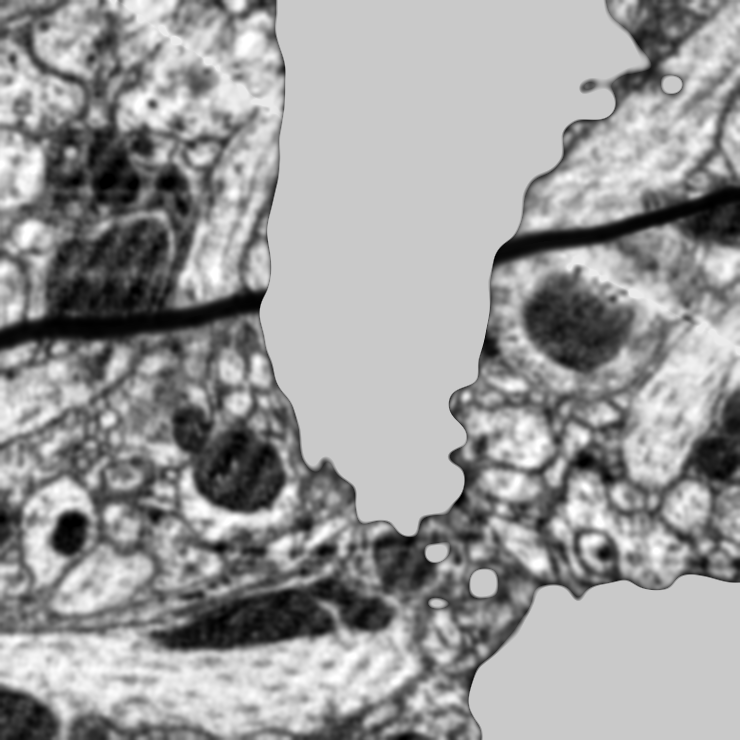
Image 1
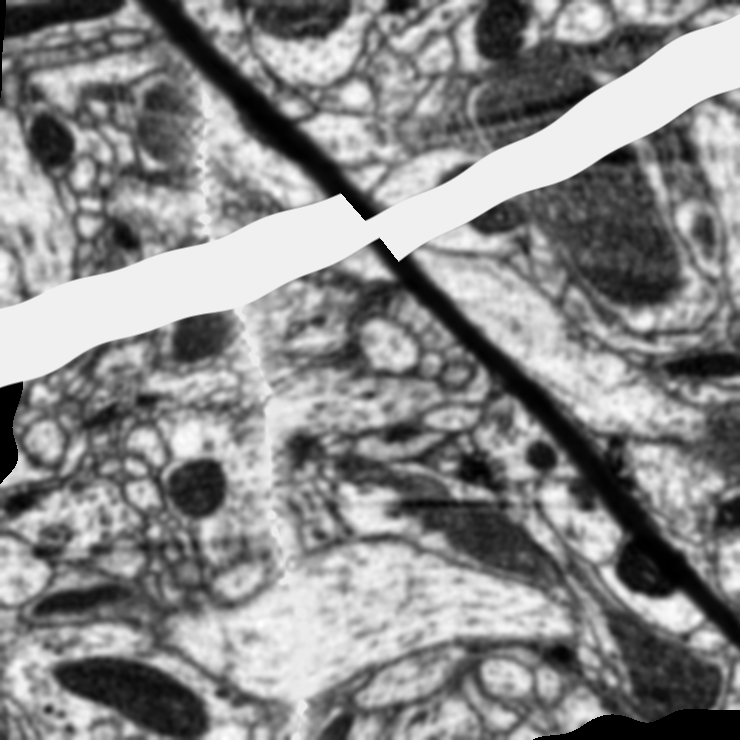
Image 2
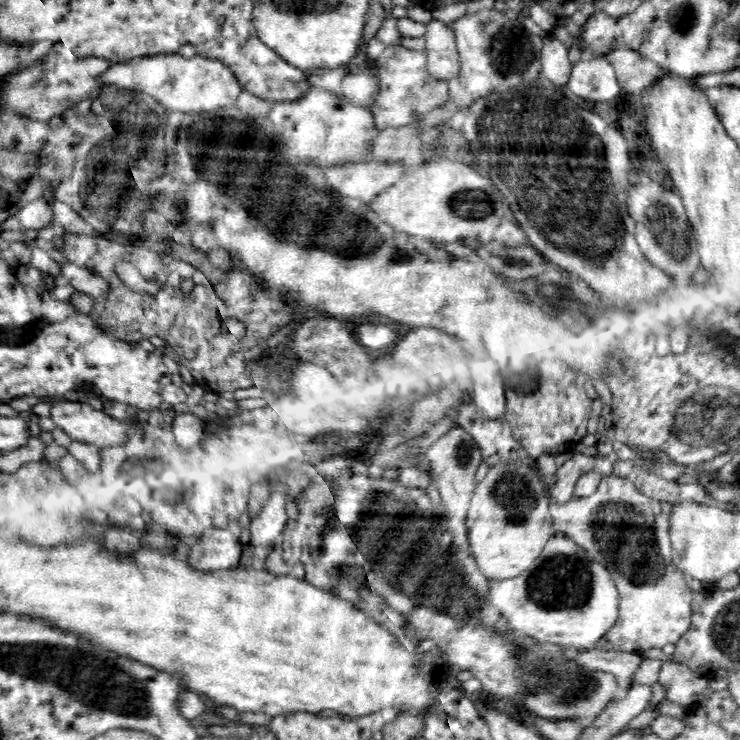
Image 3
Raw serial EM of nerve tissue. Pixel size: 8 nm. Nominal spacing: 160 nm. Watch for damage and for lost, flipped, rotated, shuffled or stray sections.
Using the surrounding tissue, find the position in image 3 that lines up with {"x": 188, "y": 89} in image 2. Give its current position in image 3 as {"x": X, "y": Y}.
{"x": 128, "y": 109}

